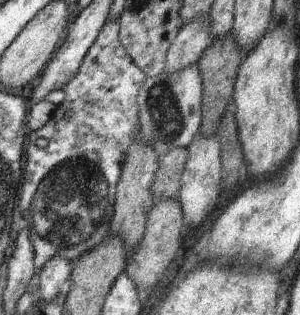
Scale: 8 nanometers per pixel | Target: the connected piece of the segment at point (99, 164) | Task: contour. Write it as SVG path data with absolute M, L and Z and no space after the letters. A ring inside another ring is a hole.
M119 18L110 19L102 27L94 44L83 58L78 72L62 89L66 98L57 105L56 113L53 114L54 129L52 123L48 123L42 130L28 132L28 159L23 171L22 200L19 207L22 217L28 221L32 231L30 243L33 244L37 268L42 268L47 260L55 258L75 262L83 254L87 255L89 250L101 244L110 233L122 165L126 160L128 147L140 129L137 98L141 86L147 79L120 44L119 30ZM72 121L90 127L92 131L70 129Z

